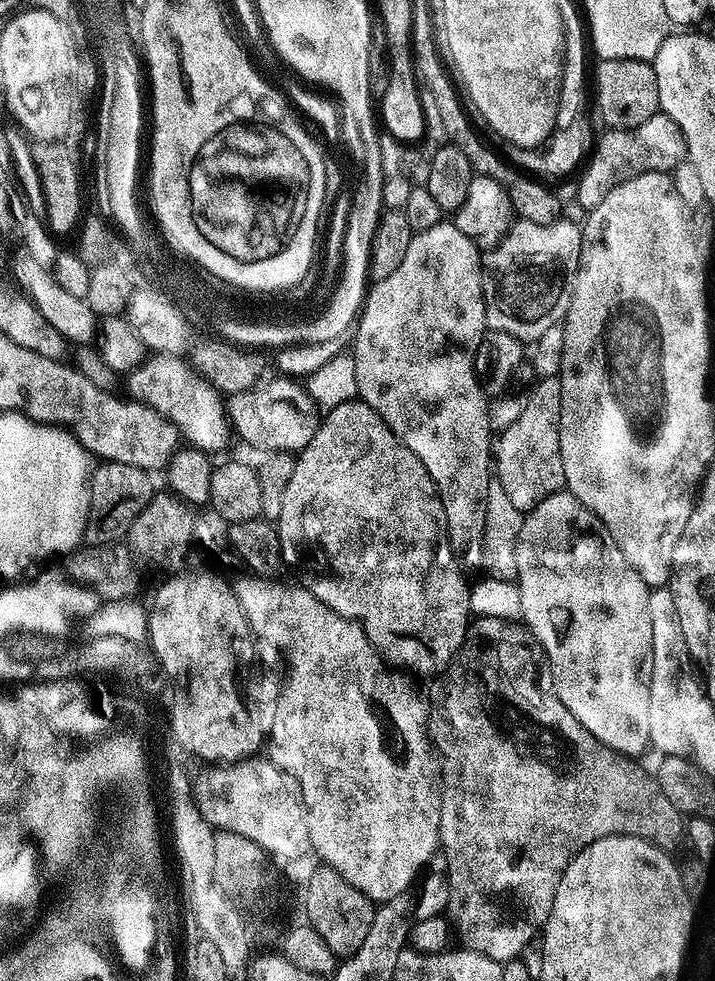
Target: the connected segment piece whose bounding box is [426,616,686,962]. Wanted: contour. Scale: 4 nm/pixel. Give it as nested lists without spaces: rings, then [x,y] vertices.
[[[485,616],[475,617],[475,619],[469,623],[466,634],[464,635],[464,641],[462,642],[462,646],[460,647],[459,652],[457,652],[456,657],[448,663],[448,667],[445,668],[440,675],[431,677],[429,684],[432,685],[429,686],[428,692],[426,688],[426,703],[428,705],[428,735],[432,737],[432,746],[436,750],[438,763],[440,766],[440,843],[438,848],[442,853],[442,856],[444,852],[444,864],[448,867],[448,872],[446,871],[446,879],[448,881],[448,907],[446,909],[446,916],[450,921],[451,927],[454,929],[455,935],[456,932],[460,935],[460,940],[464,943],[461,945],[463,945],[467,951],[477,952],[486,958],[501,962],[517,959],[517,957],[521,955],[519,952],[523,950],[524,944],[530,943],[532,939],[535,941],[537,937],[541,935],[543,926],[548,920],[548,915],[552,909],[554,894],[558,890],[558,882],[562,878],[562,874],[566,870],[566,866],[577,856],[577,854],[580,853],[583,848],[590,846],[594,841],[601,840],[607,836],[637,836],[646,842],[655,844],[657,848],[662,848],[665,850],[672,850],[672,847],[674,847],[679,840],[681,843],[682,833],[686,828],[685,821],[682,819],[682,813],[679,812],[674,806],[670,806],[670,800],[662,794],[662,790],[658,786],[655,775],[653,775],[649,769],[647,772],[647,770],[640,765],[640,762],[637,762],[633,759],[633,757],[624,756],[620,752],[610,750],[610,746],[606,746],[602,742],[598,742],[598,738],[594,738],[594,734],[590,734],[590,730],[586,730],[586,726],[582,726],[582,722],[578,722],[578,718],[574,718],[574,714],[570,714],[570,710],[566,710],[566,706],[562,706],[562,702],[556,696],[555,692],[552,691],[552,682],[548,675],[548,665],[546,663],[544,652],[540,649],[539,644],[532,639],[531,632],[528,631],[527,627],[525,627],[523,623],[503,620],[502,618],[486,618]]]

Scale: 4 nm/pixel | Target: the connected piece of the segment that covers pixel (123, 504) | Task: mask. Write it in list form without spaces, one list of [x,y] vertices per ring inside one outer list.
[[[100,462],[93,467],[88,481],[88,521],[84,527],[84,540],[89,545],[110,545],[123,541],[134,526],[134,518],[146,510],[154,489],[147,471],[122,462]]]

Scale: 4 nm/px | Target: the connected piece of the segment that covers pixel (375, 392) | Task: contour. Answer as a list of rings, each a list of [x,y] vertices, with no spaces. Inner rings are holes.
[[[441,222],[438,226],[430,226],[430,230],[422,230],[415,233],[410,242],[409,249],[406,250],[406,258],[402,258],[398,270],[390,274],[390,278],[382,278],[375,281],[367,290],[367,300],[364,303],[363,311],[359,315],[358,323],[354,328],[356,334],[356,352],[354,359],[356,362],[356,390],[359,399],[365,400],[372,409],[379,414],[390,426],[390,430],[403,442],[406,447],[415,454],[426,466],[430,478],[436,483],[436,489],[442,502],[442,510],[446,514],[446,528],[448,530],[448,541],[452,547],[452,552],[460,561],[460,567],[465,570],[477,568],[483,569],[482,562],[482,542],[486,538],[486,516],[488,510],[488,483],[494,478],[494,433],[488,424],[489,401],[486,399],[485,389],[476,381],[476,351],[480,349],[480,342],[484,338],[486,325],[484,323],[484,285],[482,279],[482,252],[476,244],[458,230],[455,223]]]

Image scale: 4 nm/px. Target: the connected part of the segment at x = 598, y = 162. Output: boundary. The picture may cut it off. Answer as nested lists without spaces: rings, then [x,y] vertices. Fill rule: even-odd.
[[[661,111],[655,112],[642,126],[608,128],[597,140],[595,137],[594,147],[579,173],[581,176],[580,185],[576,188],[576,200],[581,204],[581,209],[593,208],[602,202],[602,198],[606,198],[606,194],[610,194],[610,190],[614,190],[614,186],[622,186],[622,182],[630,182],[630,178],[638,178],[638,174],[647,172],[671,174],[687,158],[686,138],[682,138],[678,122]]]

